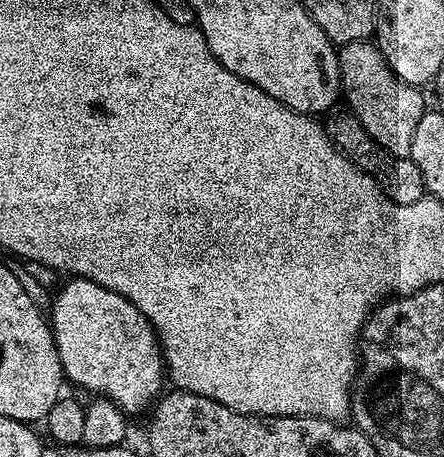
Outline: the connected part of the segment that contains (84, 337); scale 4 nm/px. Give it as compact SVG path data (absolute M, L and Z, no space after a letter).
M73 277L65 282L56 292L51 314L64 378L93 391L89 393L94 396L109 399L126 416L152 408L162 394L161 382L166 382L167 372L151 321L127 297L103 289L95 281Z

